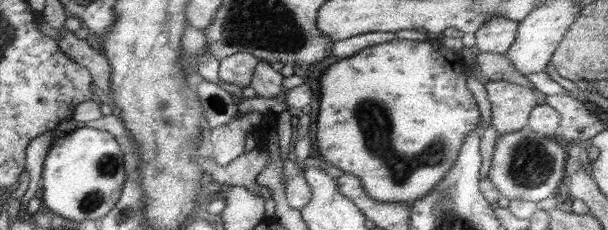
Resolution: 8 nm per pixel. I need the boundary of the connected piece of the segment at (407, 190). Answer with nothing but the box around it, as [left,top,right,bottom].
[318,38,480,205]

